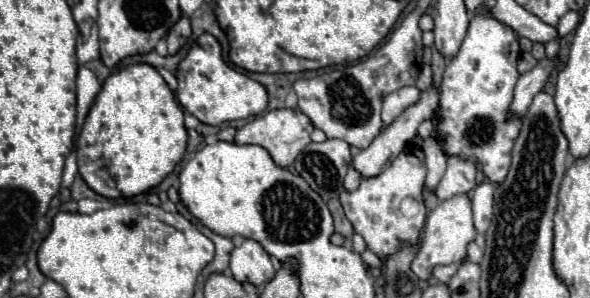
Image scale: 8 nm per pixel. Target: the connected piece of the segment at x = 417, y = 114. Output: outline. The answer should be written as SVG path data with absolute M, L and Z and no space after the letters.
M432 86L430 90L422 92L420 100L418 100L412 108L406 108L390 126L386 126L386 128L374 138L374 142L372 142L366 150L362 150L358 156L354 156L354 160L352 160L354 168L360 170L364 178L368 178L368 176L378 176L378 174L402 152L402 148L414 140L418 124L420 124L422 120L428 120L428 118L434 114L436 108L438 108L438 90Z

